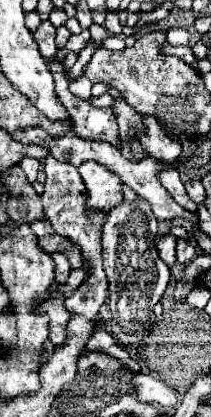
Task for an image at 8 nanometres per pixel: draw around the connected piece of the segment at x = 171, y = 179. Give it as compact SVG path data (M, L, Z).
M163 167L163 169L159 169L157 177L159 177L161 185L171 193L171 197L173 197L179 205L183 205L185 209L195 209L195 205L191 203L191 199L189 199L189 195L187 195L185 187L183 187L183 183L181 183L181 177L179 177L179 171L177 171L177 169L173 169L173 167L167 169L167 167Z

